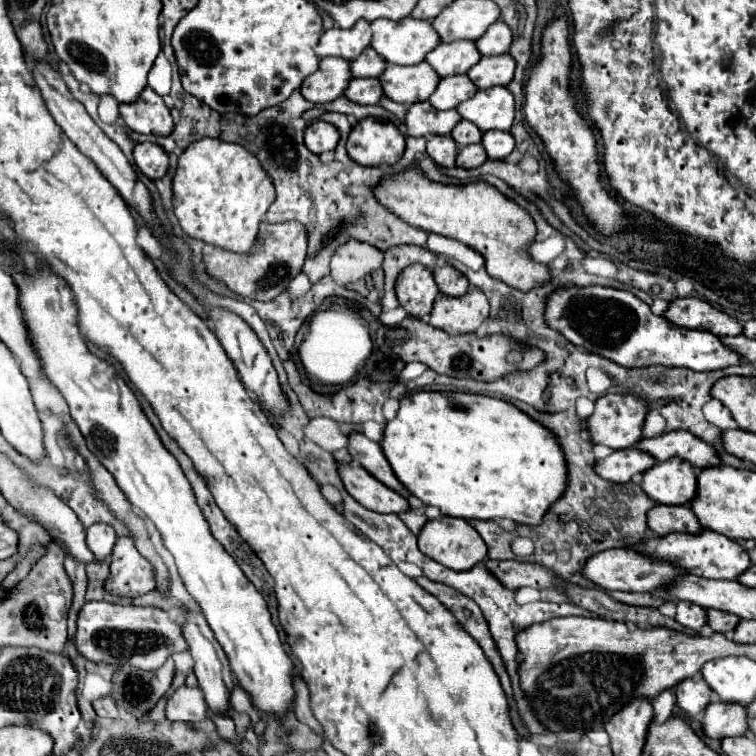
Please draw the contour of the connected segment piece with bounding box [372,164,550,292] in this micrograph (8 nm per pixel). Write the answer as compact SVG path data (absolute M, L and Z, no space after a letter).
M404 168L398 174L382 176L380 184L372 188L376 200L386 206L392 214L402 218L414 228L434 232L452 240L458 240L484 256L486 270L490 276L530 292L538 284L550 280L550 268L532 260L528 254L530 244L536 238L536 224L526 208L516 204L512 198L498 192L492 184L468 182L468 184L440 184L430 180L422 168Z

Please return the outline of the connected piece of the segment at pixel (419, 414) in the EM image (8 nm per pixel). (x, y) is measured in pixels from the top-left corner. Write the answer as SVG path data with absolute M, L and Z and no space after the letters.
M414 392L408 394L400 400L400 410L396 414L394 420L386 422L384 426L384 436L382 436L382 452L386 454L396 478L404 484L404 488L416 496L418 500L422 500L426 506L436 506L444 516L456 516L456 518L478 518L478 520L514 520L518 524L540 524L542 516L546 514L548 506L562 496L564 488L566 488L566 464L564 464L564 456L562 450L558 446L558 442L554 440L554 436L540 426L538 422L534 422L530 416L526 416L524 412L520 412L516 406L512 406L510 402L498 400L498 398L490 398L490 396L480 396L480 394L468 394L468 392Z

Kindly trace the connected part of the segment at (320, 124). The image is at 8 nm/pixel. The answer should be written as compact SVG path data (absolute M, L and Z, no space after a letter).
M316 120L316 122L308 124L304 130L304 144L314 154L334 150L338 140L340 140L340 134L334 128L334 124L324 122L324 120Z

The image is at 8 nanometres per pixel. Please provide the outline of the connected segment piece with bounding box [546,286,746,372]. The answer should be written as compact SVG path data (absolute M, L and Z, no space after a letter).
M574 286L560 288L548 298L546 322L564 334L572 344L584 346L586 350L600 354L626 368L644 366L684 366L690 370L720 370L726 366L742 366L746 360L736 352L730 352L718 336L702 330L684 330L672 326L664 316L652 314L650 306L636 298L630 290L616 290L604 286Z

